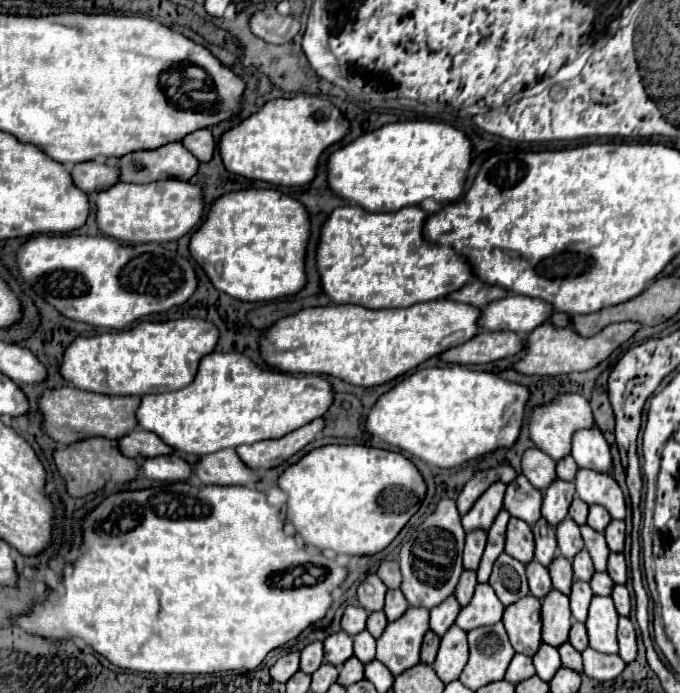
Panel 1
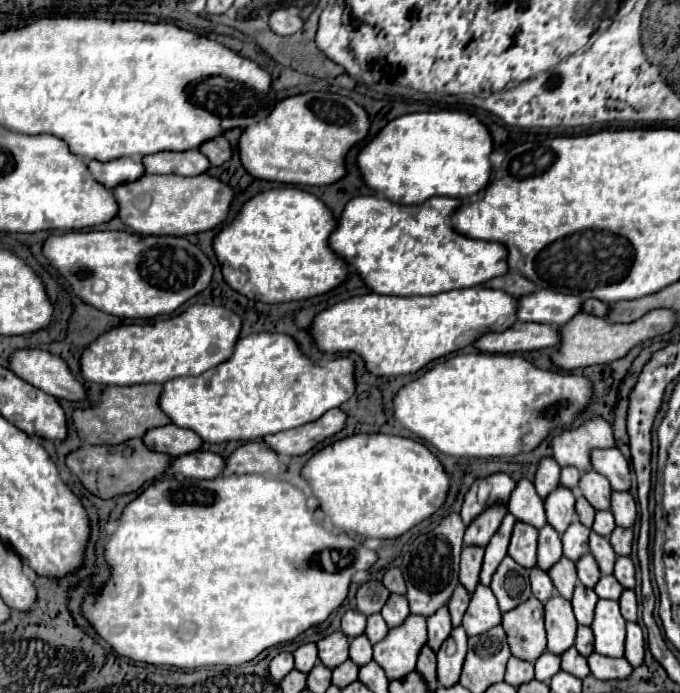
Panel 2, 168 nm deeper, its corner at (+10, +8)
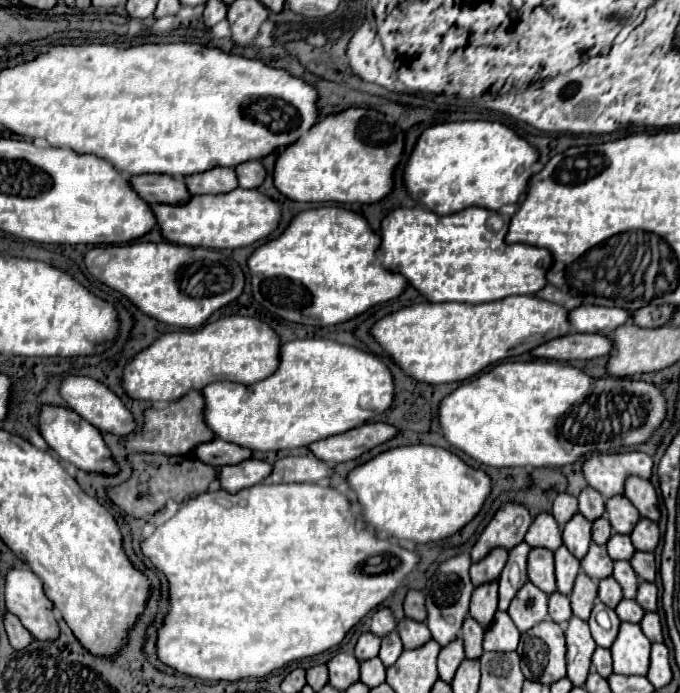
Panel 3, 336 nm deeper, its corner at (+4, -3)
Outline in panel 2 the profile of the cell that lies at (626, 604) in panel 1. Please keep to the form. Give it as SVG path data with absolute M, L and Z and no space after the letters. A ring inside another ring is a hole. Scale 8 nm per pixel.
M624 589L618 599L618 605L620 605L620 613L626 621L636 621L636 595L634 595L634 591Z

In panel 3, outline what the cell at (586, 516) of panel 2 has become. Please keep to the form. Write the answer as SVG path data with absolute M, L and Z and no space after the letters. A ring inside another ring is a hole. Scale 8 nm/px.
M598 518L594 524L592 524L592 540L598 544L598 546L606 546L606 542L610 540L612 536L612 526L608 522L608 518Z

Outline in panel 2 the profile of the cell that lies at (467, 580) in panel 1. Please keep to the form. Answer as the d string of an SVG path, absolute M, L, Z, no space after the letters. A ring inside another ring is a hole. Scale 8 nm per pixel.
M456 585L454 593L452 593L450 601L448 601L448 609L450 609L450 615L452 615L452 625L460 625L464 609L468 607L468 601L470 601L470 595L464 589L464 585Z

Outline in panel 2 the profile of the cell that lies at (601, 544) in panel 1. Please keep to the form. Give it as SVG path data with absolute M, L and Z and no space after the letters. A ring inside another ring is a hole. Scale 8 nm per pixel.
M592 531L588 545L590 545L590 553L594 555L594 559L596 559L598 567L600 567L600 573L602 575L610 575L612 573L612 561L616 559L616 553L612 551L608 539L600 537L598 533Z

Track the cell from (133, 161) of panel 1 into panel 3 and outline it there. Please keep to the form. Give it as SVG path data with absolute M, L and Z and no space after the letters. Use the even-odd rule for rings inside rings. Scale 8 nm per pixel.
M214 168L184 180L192 194L224 194L238 188L238 176L234 168Z

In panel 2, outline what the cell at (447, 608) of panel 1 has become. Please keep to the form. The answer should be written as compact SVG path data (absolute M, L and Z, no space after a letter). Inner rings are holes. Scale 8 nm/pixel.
M444 605L442 609L438 609L434 615L426 619L426 623L428 623L428 645L436 651L440 649L440 645L448 639L448 633L452 631L448 607Z

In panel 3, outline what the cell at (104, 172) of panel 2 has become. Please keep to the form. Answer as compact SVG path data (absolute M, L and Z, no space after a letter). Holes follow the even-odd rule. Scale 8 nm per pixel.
M136 176L132 178L132 184L136 192L150 204L184 204L192 196L182 178Z

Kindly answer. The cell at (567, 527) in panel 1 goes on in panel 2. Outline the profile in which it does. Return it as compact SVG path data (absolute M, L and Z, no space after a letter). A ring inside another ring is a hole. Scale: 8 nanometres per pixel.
M574 521L568 525L568 529L562 533L562 549L564 557L578 561L584 553L588 553L588 533L590 529L580 525L580 521Z

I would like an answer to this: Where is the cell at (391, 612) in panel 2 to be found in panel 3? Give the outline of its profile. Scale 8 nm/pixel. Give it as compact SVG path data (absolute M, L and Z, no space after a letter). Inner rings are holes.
M404 618L398 624L398 634L400 634L406 650L420 648L420 646L424 646L426 642L432 640L432 634L430 634L428 626L426 624L418 624L416 620L410 620L410 618Z

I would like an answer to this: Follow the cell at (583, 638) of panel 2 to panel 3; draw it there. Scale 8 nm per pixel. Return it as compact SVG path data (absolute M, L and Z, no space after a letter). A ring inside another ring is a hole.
M596 648L594 652L594 660L592 660L592 668L600 674L600 676L610 676L612 670L612 656L610 652L606 652L606 648Z

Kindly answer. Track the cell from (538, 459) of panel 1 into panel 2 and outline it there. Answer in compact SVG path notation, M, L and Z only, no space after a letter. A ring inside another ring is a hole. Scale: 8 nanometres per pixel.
M542 457L534 475L536 493L544 499L560 481L560 465L552 457Z

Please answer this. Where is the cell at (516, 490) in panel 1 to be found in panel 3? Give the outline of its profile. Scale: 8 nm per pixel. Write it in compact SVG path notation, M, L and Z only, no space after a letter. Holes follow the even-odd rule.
M540 514L530 526L526 534L526 542L532 548L546 548L550 552L556 552L562 546L562 530L558 528L554 516Z

